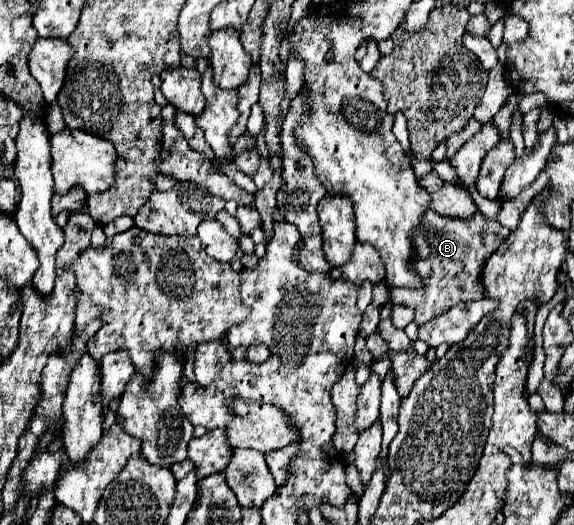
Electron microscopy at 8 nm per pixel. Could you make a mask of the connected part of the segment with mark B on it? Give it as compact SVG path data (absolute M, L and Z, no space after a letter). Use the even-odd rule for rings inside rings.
M426 211L418 227L414 229L412 267L420 275L424 289L390 289L392 305L406 305L414 309L414 321L418 325L438 317L450 307L482 297L482 249L484 249L484 223L492 223L476 213L472 219L442 217L434 211ZM468 223L474 223L472 235L468 235Z

